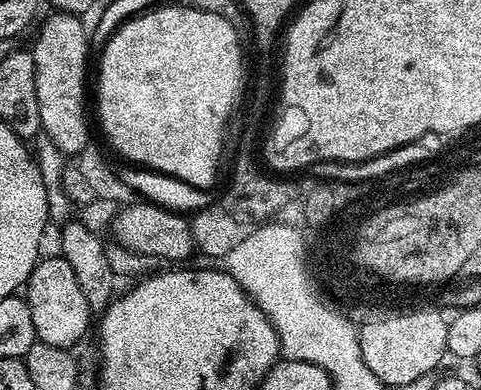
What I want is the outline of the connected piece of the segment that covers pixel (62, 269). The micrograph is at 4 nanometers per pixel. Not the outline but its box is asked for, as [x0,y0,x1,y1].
[24,254,91,349]

